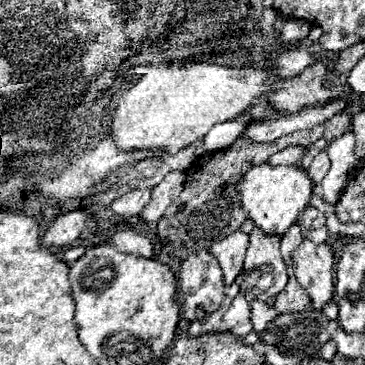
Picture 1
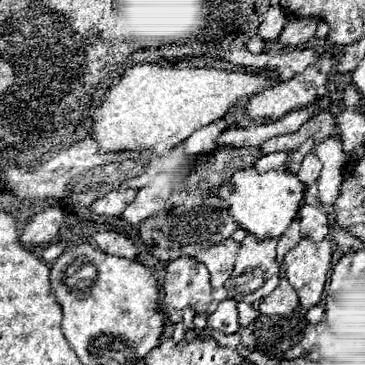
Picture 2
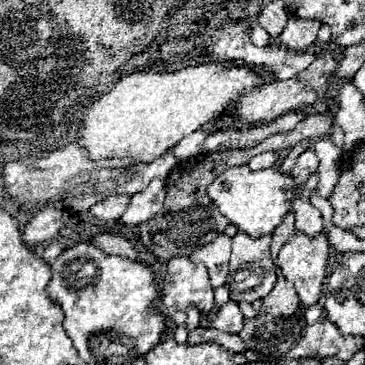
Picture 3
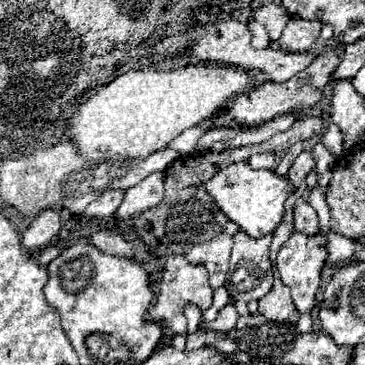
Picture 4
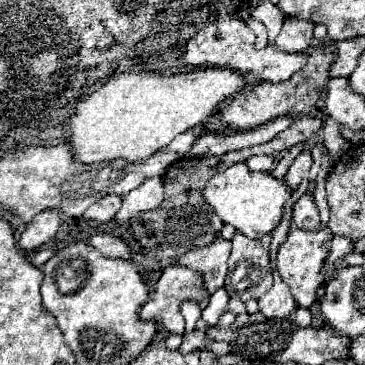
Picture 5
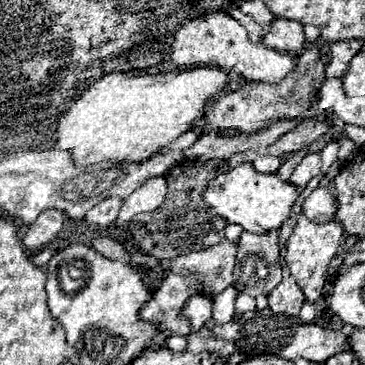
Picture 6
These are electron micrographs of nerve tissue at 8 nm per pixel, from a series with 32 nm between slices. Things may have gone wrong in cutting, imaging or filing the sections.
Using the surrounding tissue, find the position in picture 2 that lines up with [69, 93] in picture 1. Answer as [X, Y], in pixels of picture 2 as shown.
[54, 94]

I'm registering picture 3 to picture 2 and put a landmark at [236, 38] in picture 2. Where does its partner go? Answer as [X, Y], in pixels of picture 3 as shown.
[240, 29]

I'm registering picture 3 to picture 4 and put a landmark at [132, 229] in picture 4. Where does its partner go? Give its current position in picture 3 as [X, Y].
[135, 236]

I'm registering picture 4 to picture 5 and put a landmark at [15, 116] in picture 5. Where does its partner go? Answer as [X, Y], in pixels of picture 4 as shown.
[11, 115]

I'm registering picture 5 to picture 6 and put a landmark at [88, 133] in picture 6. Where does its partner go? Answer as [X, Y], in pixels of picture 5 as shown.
[95, 131]

